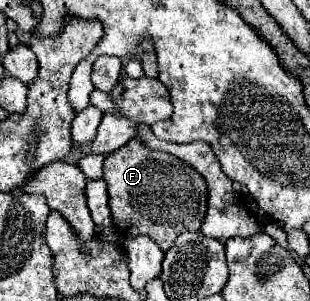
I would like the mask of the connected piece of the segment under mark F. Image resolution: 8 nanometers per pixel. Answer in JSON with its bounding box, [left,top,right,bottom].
[103,138,207,250]

